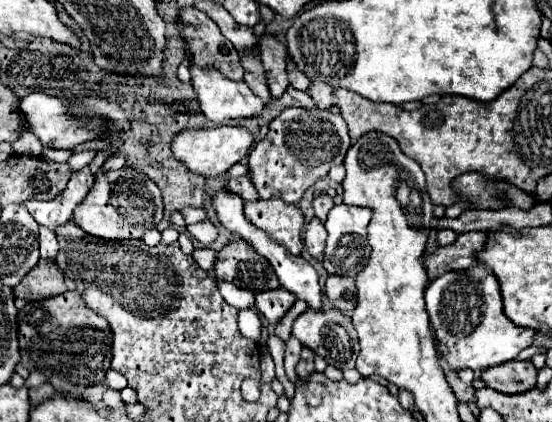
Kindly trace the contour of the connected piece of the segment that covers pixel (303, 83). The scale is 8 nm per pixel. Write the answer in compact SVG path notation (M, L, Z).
M289 59L289 65L287 65L287 71L289 71L289 83L291 83L295 89L301 89L301 91L307 91L307 89L309 89L309 79L307 79L297 67L293 67L291 59Z

